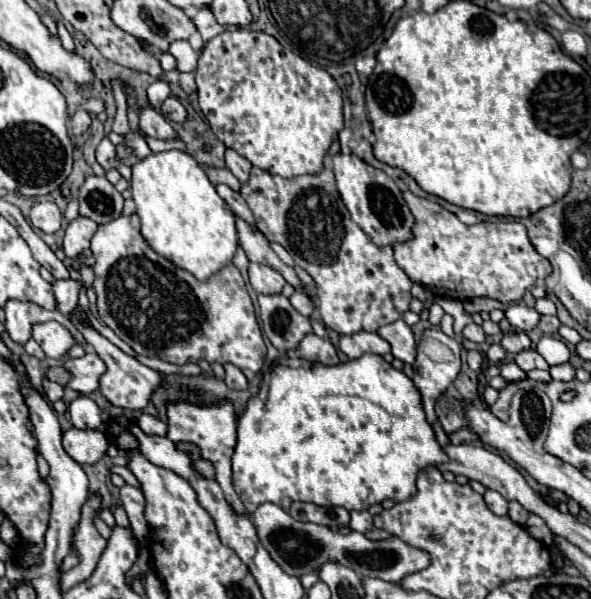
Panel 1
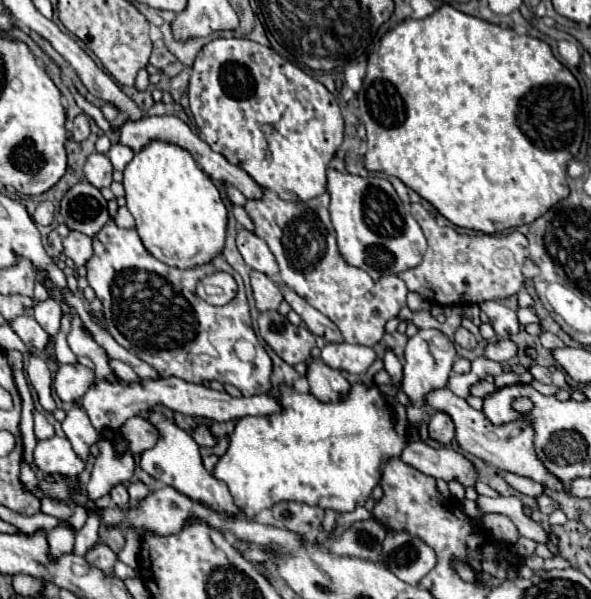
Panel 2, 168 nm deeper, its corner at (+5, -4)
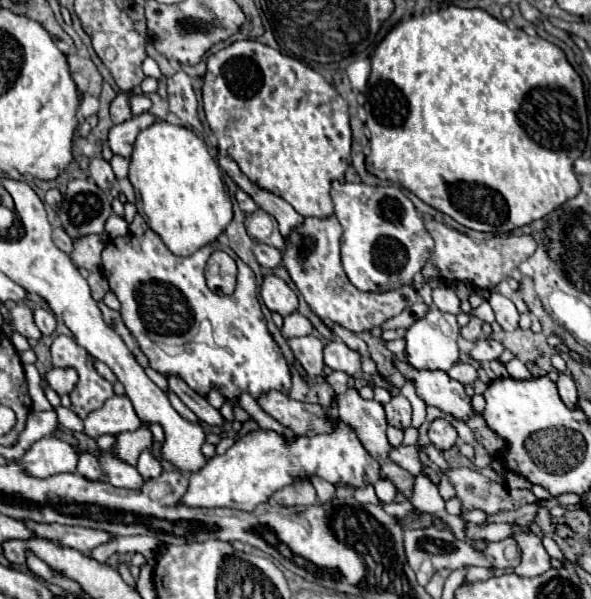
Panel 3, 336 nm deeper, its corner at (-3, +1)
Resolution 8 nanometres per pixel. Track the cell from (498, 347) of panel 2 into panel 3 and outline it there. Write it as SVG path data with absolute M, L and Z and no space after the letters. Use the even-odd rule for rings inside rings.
M479 338L475 340L475 346L471 348L469 356L477 362L491 362L491 360L497 360L503 352L503 346L495 340L491 340L491 344L487 342L487 338Z

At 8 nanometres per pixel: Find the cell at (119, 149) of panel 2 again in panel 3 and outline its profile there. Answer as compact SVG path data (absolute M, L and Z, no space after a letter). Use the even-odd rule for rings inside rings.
M113 156L113 160L111 160L111 166L113 166L113 172L115 172L117 180L121 180L121 178L127 178L127 170L129 170L129 160L127 160L127 158Z

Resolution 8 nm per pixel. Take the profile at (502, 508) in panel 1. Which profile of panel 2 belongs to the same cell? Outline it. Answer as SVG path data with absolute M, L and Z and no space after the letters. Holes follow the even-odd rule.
M487 513L487 515L483 515L483 527L501 543L513 545L519 539L519 531L515 529L515 525L511 523L511 519L507 515Z

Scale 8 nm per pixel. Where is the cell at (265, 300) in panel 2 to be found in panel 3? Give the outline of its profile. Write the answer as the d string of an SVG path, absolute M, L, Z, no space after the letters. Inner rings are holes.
M275 274L263 278L261 284L261 298L271 312L279 312L281 316L289 316L297 310L297 294Z

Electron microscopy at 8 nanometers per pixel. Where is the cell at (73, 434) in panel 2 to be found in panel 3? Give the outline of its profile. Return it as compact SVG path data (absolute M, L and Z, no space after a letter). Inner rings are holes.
M85 452L83 456L79 456L77 474L81 474L87 480L93 480L93 482L105 482L107 480L107 476L99 468L99 464L95 464L95 456L91 456L89 452Z

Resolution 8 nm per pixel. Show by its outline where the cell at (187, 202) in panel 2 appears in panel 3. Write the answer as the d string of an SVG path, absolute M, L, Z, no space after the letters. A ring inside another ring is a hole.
M155 120L149 128L145 128L133 144L129 180L137 192L137 206L139 212L147 218L147 226L159 232L167 248L171 248L171 252L175 252L177 256L189 256L191 252L195 252L195 248L213 242L233 218L231 196L221 180L219 164L211 156L203 138L199 138L199 134L189 126L171 124L167 120Z

